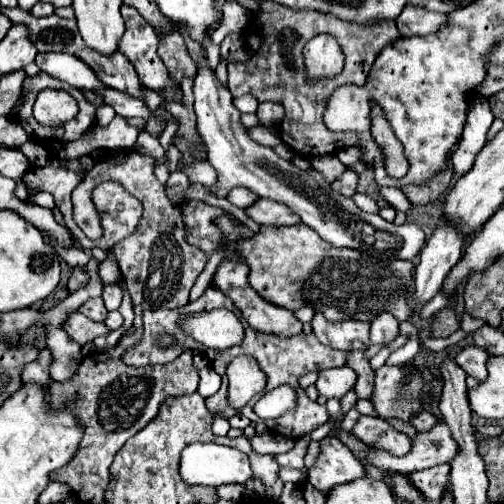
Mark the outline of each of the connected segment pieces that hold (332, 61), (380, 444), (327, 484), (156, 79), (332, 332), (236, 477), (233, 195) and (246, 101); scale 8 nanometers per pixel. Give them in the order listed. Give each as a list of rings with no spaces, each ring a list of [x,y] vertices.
[[[330,34],[314,36],[304,47],[303,55],[308,80],[336,76],[344,64],[344,54]]]
[[[360,416],[352,432],[366,444],[374,444],[374,448],[386,448],[392,456],[406,456],[406,452],[410,452],[410,436],[398,432],[380,418]]]
[[[326,436],[320,440],[320,456],[308,470],[308,482],[320,492],[328,494],[334,486],[362,478],[364,468],[338,438]]]
[[[122,6],[122,18],[126,22],[126,32],[122,36],[122,40],[118,42],[118,50],[134,64],[138,76],[140,76],[140,82],[148,88],[148,90],[154,90],[158,94],[162,94],[164,102],[182,102],[182,90],[178,86],[178,82],[170,80],[168,72],[166,72],[166,66],[162,64],[162,58],[158,56],[158,34],[156,30],[140,16],[140,12],[136,8],[130,8],[130,6]]]
[[[316,314],[312,320],[312,328],[314,328],[314,336],[322,340],[322,344],[330,344],[330,348],[364,350],[370,346],[370,338],[368,338],[370,322],[344,320],[338,324],[330,324],[322,314]]]
[[[196,442],[182,452],[180,476],[188,484],[202,486],[244,484],[252,478],[252,468],[248,456],[236,448]]]
[[[232,188],[228,192],[228,200],[238,208],[250,208],[258,200],[258,196],[246,188]]]
[[[240,96],[240,98],[236,98],[236,108],[240,112],[254,114],[258,110],[258,100],[254,100],[254,96]]]

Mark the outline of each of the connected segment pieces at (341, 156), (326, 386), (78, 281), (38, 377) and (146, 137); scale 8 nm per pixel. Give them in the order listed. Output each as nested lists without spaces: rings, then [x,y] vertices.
[[[350,146],[346,150],[340,150],[336,156],[344,166],[354,166],[362,162],[362,146]]]
[[[348,366],[329,368],[318,372],[315,386],[324,398],[342,398],[356,384],[356,372]]]
[[[76,268],[72,274],[70,274],[70,280],[68,280],[68,290],[70,292],[76,292],[80,290],[82,286],[88,284],[88,272],[84,272],[82,268]]]
[[[44,348],[36,362],[26,364],[26,368],[22,372],[22,384],[38,384],[42,388],[48,388],[52,382],[52,378],[50,378],[52,362],[54,362],[54,358],[52,358],[50,350]]]
[[[144,131],[139,133],[134,148],[156,160],[163,160],[166,154],[166,150],[161,146],[159,139]]]

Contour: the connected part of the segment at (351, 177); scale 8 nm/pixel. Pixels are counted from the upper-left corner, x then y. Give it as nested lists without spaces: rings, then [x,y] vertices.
[[[346,170],[344,174],[340,174],[330,182],[330,188],[336,192],[342,192],[344,196],[354,196],[356,184],[358,184],[358,176],[352,170]]]

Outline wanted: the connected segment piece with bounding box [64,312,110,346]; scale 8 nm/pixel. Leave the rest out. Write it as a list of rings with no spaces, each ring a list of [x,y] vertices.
[[[80,312],[70,314],[68,320],[66,320],[66,324],[64,324],[64,328],[66,328],[68,336],[70,336],[72,340],[76,340],[78,344],[82,344],[82,346],[84,346],[86,342],[92,342],[92,340],[98,338],[98,336],[110,334],[110,328],[108,328],[106,324],[102,324],[102,322],[92,322],[90,318],[82,316]]]

